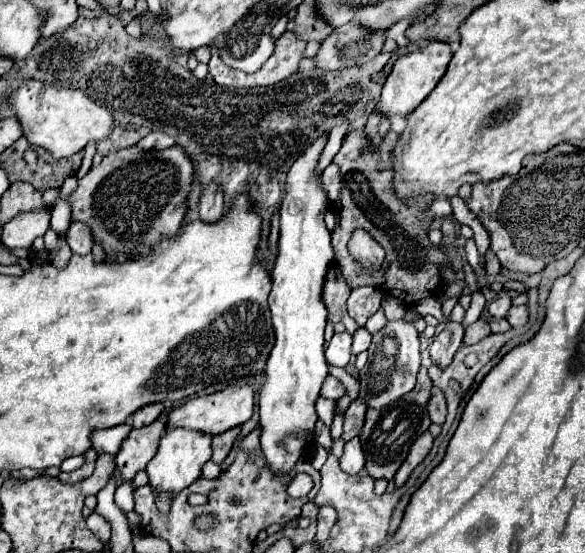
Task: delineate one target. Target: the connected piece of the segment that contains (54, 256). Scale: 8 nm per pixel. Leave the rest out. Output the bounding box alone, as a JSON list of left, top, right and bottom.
[51,232,71,268]

